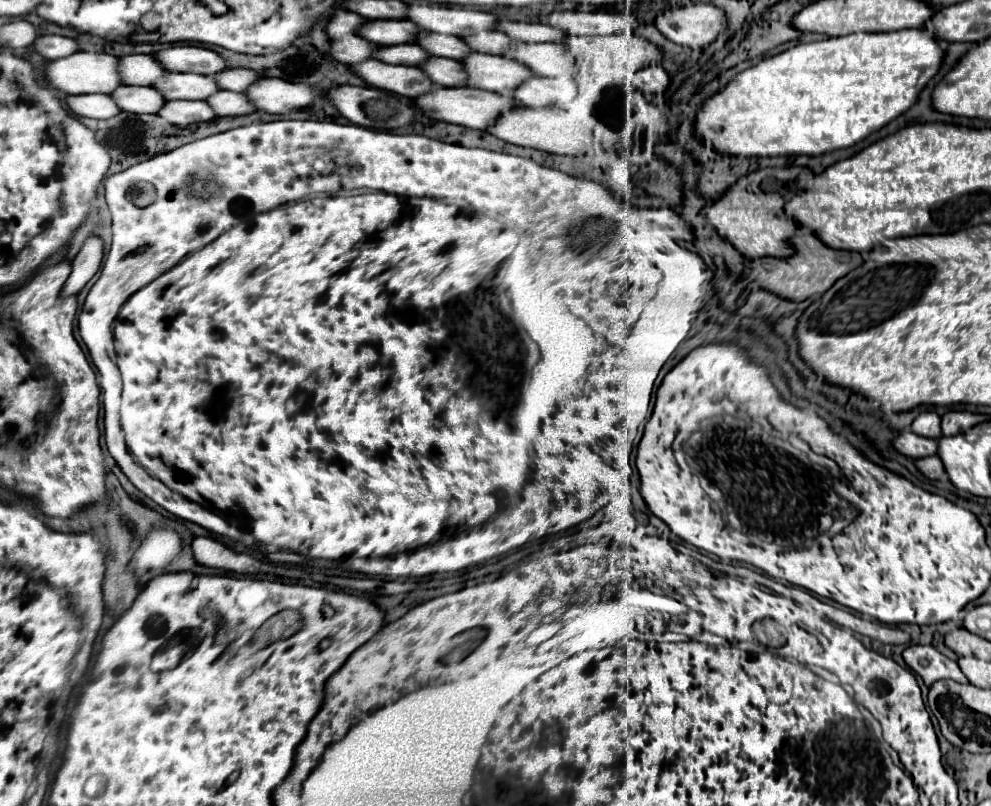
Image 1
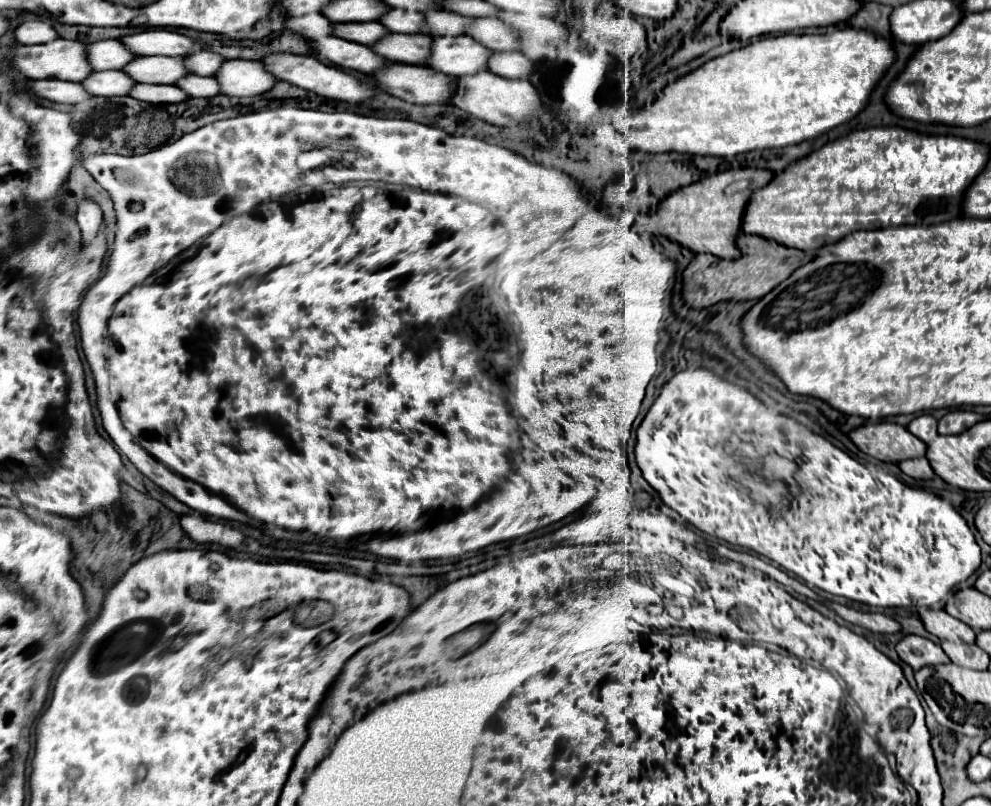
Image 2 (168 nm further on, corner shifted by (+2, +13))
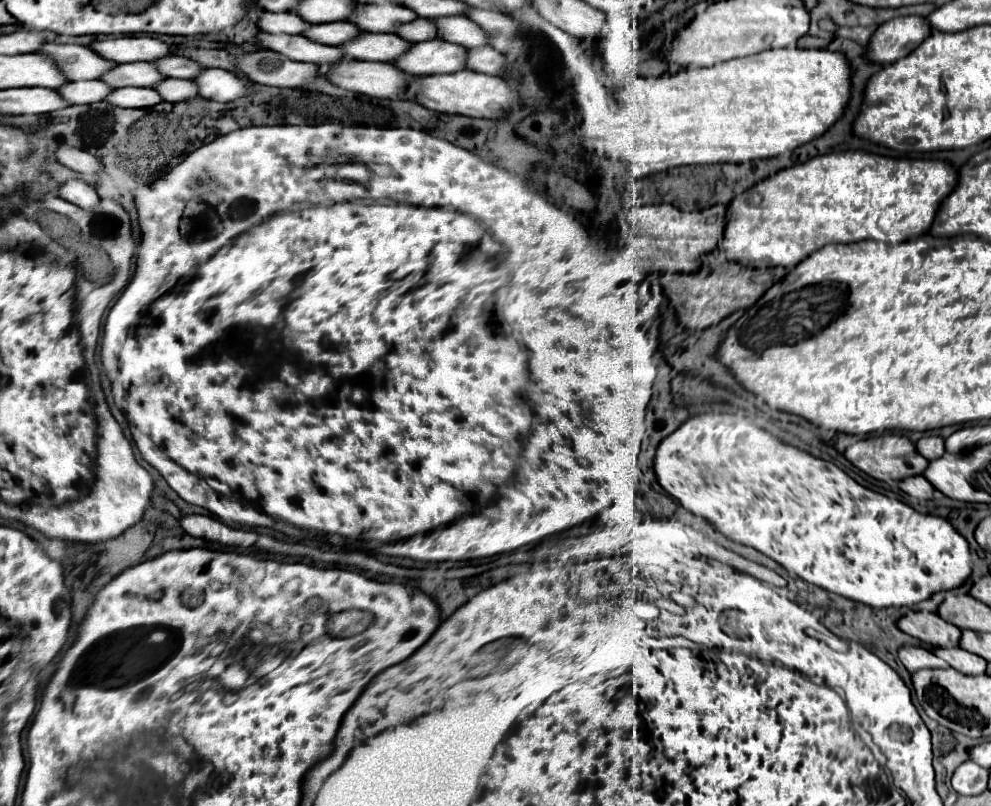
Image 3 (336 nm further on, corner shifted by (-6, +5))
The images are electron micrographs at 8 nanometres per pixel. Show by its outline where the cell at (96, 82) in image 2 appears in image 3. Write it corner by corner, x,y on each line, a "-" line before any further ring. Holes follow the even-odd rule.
99,79
95,81
73,81
67,83
67,87
57,89
63,99
67,99
69,105
83,105
83,103
97,103
103,101
105,95
111,91
111,87

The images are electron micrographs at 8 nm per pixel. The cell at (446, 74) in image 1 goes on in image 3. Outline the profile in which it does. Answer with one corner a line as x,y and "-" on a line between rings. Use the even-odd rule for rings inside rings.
365,33
363,39
355,39
355,43
343,43
339,47
349,59
357,61
387,61
391,63
401,53
405,53
411,47
405,39
389,33

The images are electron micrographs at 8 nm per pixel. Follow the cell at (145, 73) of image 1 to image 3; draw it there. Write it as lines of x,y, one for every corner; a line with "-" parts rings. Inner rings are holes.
45,43
43,55
55,55
59,59
59,67
63,67
67,81
79,81
79,79
97,79
115,63
99,57
89,47
81,45
57,45
57,43

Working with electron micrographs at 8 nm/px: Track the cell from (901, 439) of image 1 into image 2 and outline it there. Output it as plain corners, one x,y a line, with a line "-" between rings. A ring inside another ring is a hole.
889,421
867,423
849,433
851,441
867,455
879,461
903,461
911,457
925,455
927,445
921,439
915,439
905,427

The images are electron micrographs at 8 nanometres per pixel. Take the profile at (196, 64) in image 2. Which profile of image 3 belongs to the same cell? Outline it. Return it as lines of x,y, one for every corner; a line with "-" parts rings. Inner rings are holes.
167,55
167,57
157,59
153,63
155,63
155,67
159,67
159,71
163,71
163,77
193,79
201,71
199,63
195,63
187,57
179,57
179,55

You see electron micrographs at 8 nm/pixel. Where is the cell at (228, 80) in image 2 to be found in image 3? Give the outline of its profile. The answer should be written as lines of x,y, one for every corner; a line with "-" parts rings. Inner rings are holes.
203,69
193,81
199,87
199,97
203,99
225,103
247,95
245,83
235,73
225,69

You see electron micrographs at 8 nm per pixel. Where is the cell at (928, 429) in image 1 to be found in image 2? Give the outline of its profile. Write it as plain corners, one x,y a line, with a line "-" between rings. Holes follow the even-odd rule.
919,415
909,423
909,431
929,443
933,437
937,437
937,419
933,415

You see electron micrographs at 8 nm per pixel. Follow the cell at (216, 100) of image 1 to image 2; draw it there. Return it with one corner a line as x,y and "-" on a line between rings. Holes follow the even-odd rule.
187,75
177,83
189,97
215,97
221,93
221,87
215,77
199,77
199,75

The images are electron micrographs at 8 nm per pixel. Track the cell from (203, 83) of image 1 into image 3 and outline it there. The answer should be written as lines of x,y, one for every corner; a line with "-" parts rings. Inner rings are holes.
123,63
115,65
107,75
103,75
101,81
105,81
111,87
153,87
157,81
161,81
163,75
157,71
153,63

